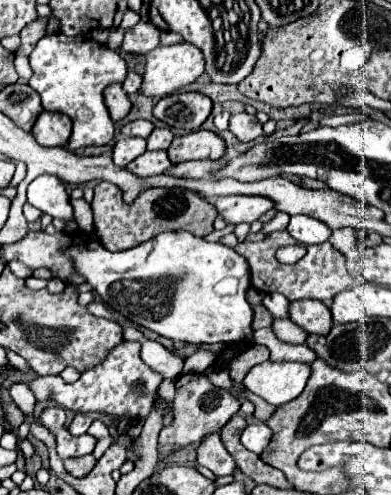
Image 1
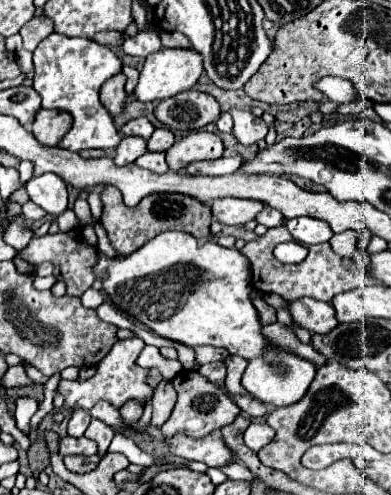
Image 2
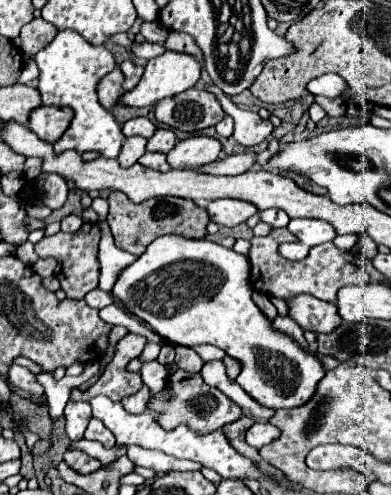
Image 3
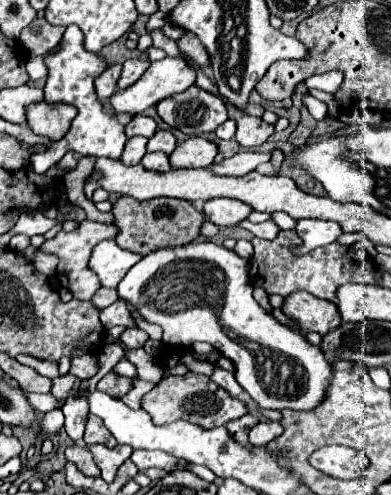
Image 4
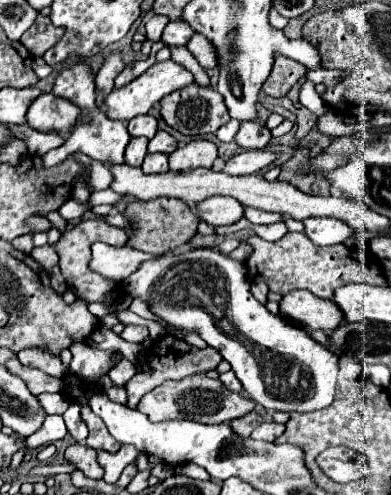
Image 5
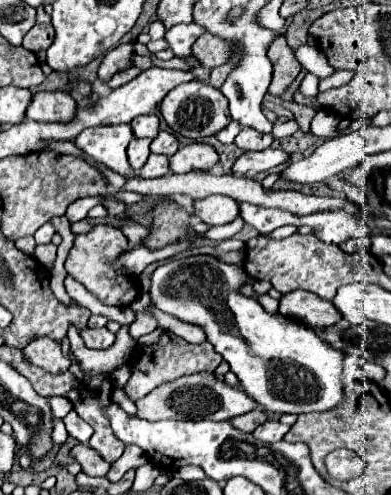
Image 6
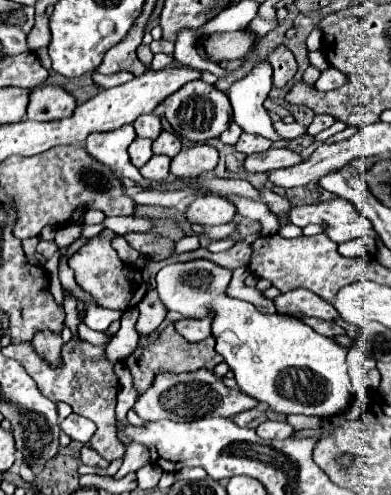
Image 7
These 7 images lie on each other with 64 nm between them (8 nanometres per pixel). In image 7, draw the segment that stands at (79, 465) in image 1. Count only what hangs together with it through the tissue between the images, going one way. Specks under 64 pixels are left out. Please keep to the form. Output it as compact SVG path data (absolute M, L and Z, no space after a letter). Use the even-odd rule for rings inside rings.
M84 446L82 452L80 452L80 460L82 464L88 464L88 466L109 466L108 460L104 460L96 450L92 450L90 446Z

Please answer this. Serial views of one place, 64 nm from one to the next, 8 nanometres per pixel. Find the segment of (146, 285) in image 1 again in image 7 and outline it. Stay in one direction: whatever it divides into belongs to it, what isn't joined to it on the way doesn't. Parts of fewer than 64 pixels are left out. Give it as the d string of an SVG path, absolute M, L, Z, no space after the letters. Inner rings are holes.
M192 260L164 266L156 274L156 290L168 310L176 310L188 318L206 318L210 310L216 312L212 324L216 352L224 356L240 390L248 396L268 402L274 412L282 414L330 418L348 410L352 404L352 384L346 364L348 350L296 318L282 314L266 316L250 302L228 298L224 292L230 278L232 272L218 264Z

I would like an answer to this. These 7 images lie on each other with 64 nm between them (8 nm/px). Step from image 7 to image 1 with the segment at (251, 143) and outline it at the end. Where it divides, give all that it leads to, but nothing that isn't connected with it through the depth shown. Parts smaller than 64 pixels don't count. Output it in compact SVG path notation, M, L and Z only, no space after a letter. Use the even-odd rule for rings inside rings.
M240 112L240 114L232 114L230 118L230 132L242 140L242 142L252 142L256 140L258 136L262 136L262 124L258 122L256 116L250 116L246 112Z

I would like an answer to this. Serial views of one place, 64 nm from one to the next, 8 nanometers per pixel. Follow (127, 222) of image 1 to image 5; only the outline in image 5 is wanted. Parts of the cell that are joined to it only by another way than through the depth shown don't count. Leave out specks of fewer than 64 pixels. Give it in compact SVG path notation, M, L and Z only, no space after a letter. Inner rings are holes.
M156 198L152 202L132 202L126 210L128 220L134 226L128 246L134 246L148 254L166 254L186 244L196 234L196 214L178 198Z

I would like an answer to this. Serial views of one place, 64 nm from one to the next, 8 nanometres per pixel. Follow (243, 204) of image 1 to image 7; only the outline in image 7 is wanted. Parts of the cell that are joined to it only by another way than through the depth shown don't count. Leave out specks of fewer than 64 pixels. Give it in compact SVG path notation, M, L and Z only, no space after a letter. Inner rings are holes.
M208 194L208 196L198 196L196 200L192 200L184 216L190 224L216 226L216 224L232 222L232 218L236 216L236 208L224 196Z

